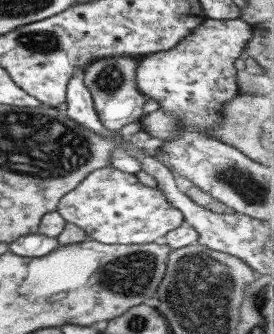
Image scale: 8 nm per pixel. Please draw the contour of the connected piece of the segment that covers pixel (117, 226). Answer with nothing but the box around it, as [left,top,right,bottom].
[56,165,183,246]

